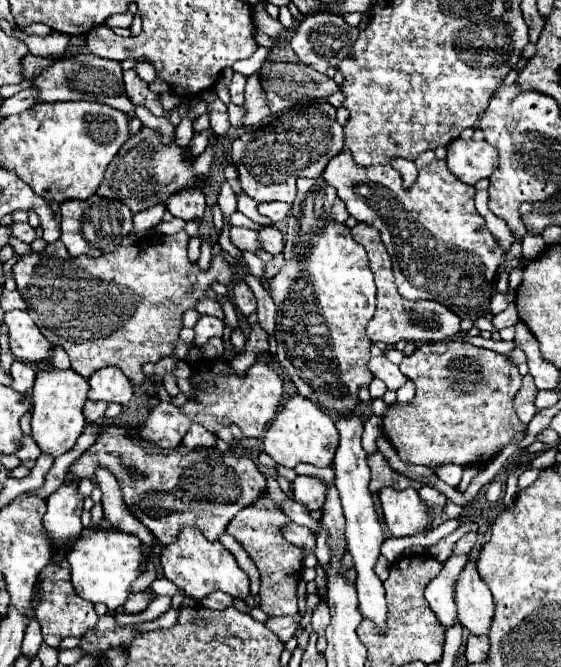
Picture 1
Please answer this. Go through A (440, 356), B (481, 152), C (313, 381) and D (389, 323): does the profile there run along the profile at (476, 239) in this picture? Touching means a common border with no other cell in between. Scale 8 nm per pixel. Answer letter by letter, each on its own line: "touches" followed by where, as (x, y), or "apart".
A: apart
B: touches (456, 175)
C: touches (330, 185)
D: touches (429, 299)

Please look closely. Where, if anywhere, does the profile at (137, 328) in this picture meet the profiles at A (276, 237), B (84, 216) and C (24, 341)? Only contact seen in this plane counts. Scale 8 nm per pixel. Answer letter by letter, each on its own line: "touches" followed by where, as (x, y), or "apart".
A: apart
B: touches (86, 253)
C: touches (39, 329)

